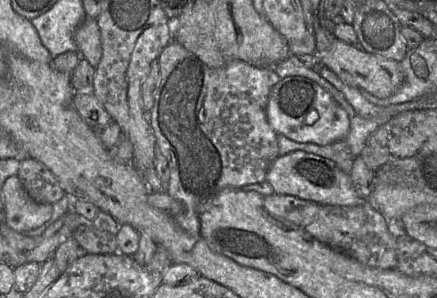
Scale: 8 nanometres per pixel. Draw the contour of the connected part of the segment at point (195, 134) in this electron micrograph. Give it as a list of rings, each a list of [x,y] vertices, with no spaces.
[[[171,40],[157,59],[160,75],[159,85],[155,92],[154,105],[148,113],[148,121],[156,138],[156,145],[166,157],[169,165],[170,179],[167,194],[182,205],[182,211],[174,216],[178,225],[193,236],[200,235],[199,209],[203,202],[226,188],[240,189],[245,185],[266,181],[267,172],[273,161],[279,156],[277,133],[268,122],[266,107],[272,87],[280,80],[273,67],[259,67],[241,60],[229,60],[225,65],[212,68],[203,63],[196,55],[184,48],[180,43]]]

